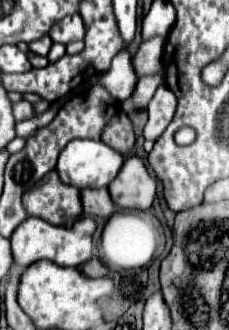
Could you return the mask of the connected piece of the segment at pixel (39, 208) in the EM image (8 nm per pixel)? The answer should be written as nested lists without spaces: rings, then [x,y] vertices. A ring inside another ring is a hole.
[[[52,170],[24,194],[24,208],[28,216],[38,216],[56,226],[68,226],[82,214],[80,190],[64,184],[58,172]]]

